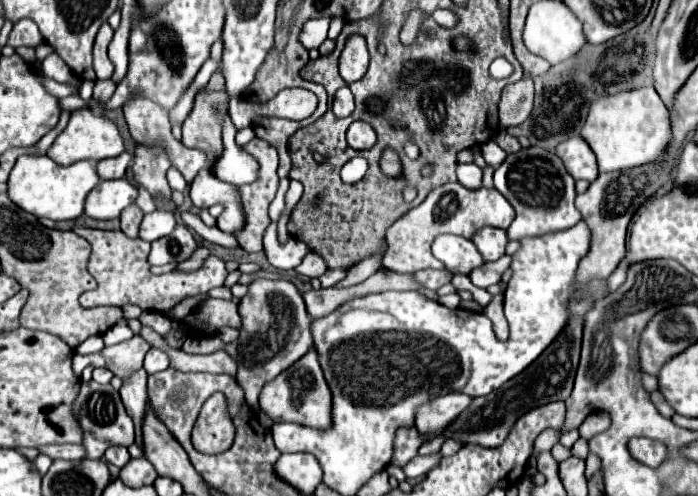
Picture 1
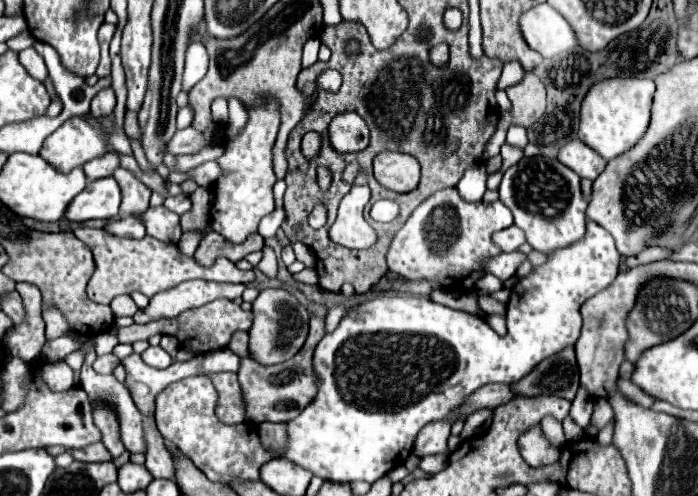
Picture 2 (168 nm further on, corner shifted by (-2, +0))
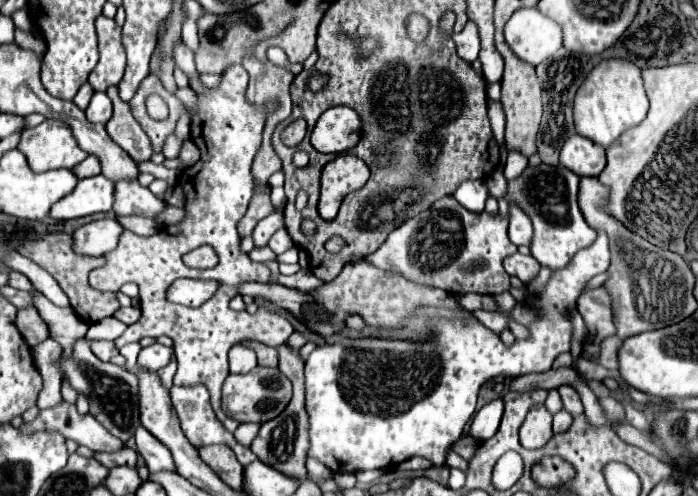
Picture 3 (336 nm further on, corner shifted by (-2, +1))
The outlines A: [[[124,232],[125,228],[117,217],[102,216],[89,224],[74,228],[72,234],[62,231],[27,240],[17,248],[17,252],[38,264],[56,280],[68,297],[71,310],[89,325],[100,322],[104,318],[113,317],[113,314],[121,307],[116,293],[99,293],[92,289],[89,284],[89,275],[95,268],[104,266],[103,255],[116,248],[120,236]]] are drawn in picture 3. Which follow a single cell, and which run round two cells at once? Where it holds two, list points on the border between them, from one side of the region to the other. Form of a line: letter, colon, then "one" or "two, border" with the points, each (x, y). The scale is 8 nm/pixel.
A: two, border (71, 234), (73, 238), (72, 246), (76, 252), (102, 257)

